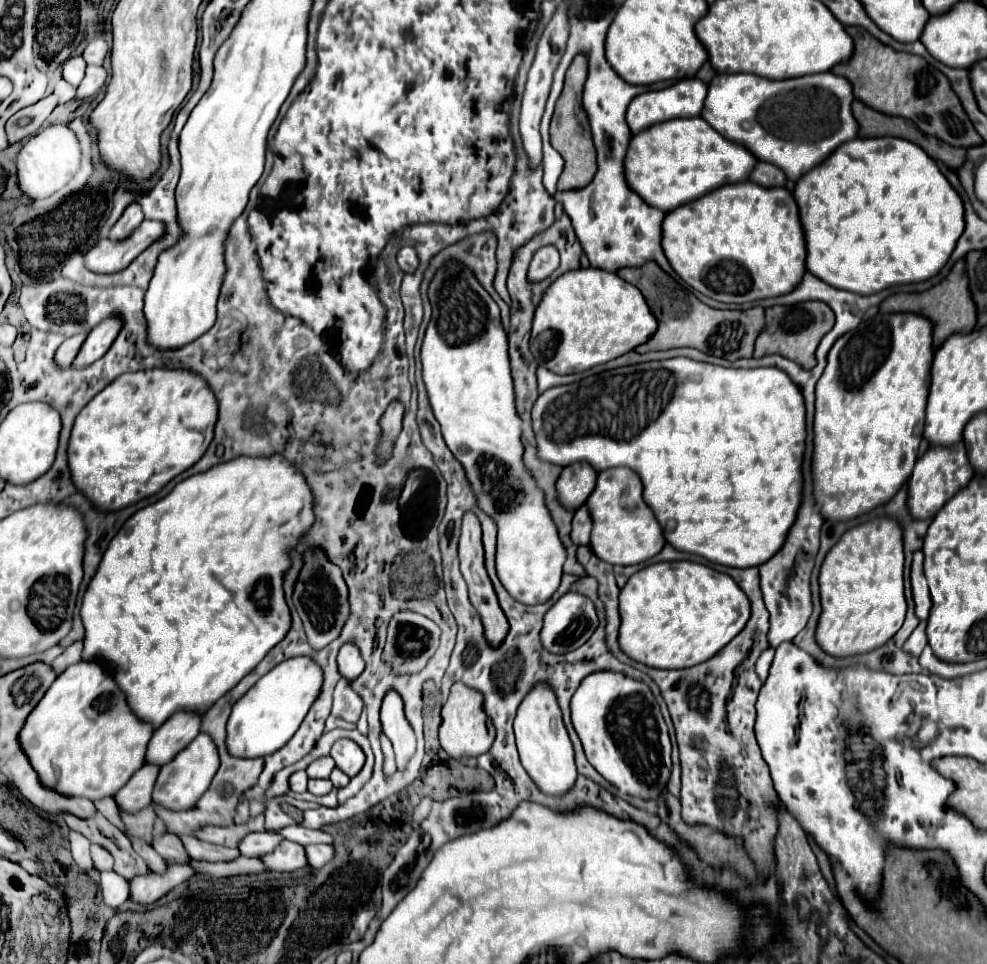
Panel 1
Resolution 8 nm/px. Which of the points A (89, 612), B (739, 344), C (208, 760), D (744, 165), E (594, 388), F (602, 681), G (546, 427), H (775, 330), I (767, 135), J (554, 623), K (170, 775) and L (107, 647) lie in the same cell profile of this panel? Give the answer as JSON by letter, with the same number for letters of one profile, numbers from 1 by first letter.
{"A":1,"B":2,"C":3,"D":4,"E":5,"F":6,"G":5,"H":7,"I":8,"J":9,"K":3,"L":1}

